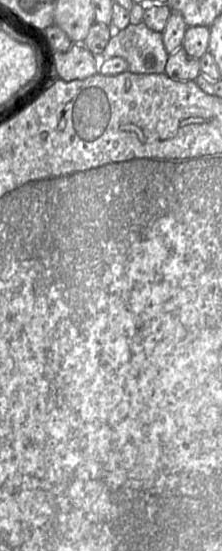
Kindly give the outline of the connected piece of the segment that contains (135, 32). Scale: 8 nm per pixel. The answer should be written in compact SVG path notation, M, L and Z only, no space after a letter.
M141 22L114 31L100 59L122 57L129 64L128 71L132 73L162 74L168 56L162 33L149 29Z

